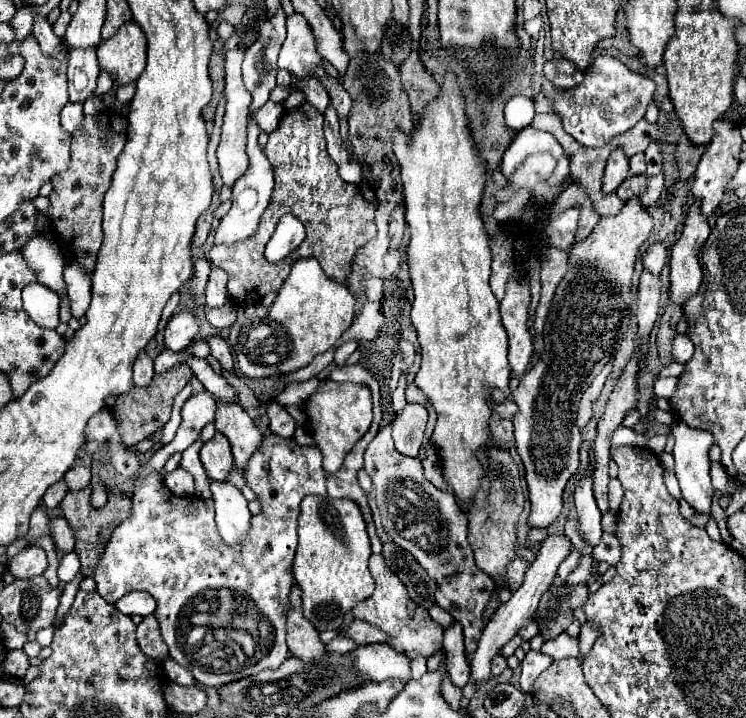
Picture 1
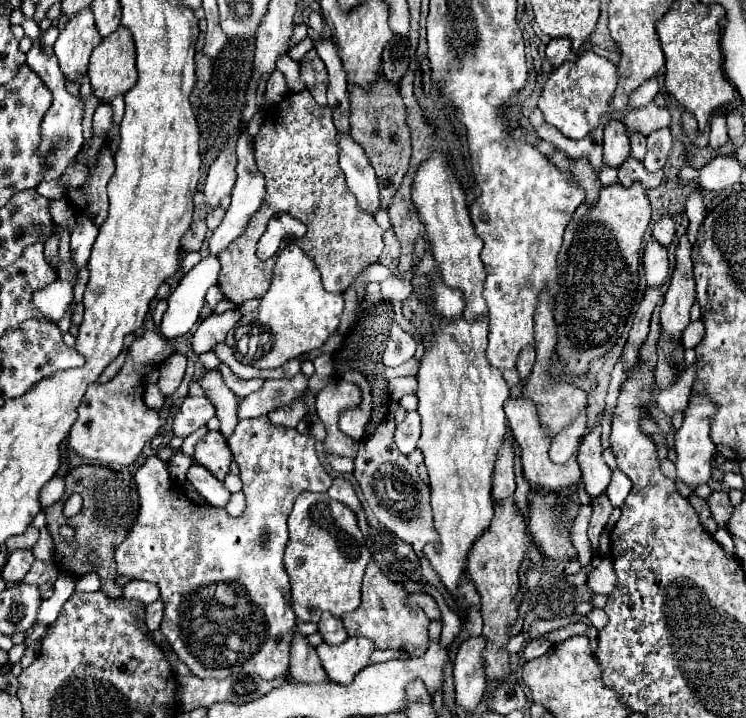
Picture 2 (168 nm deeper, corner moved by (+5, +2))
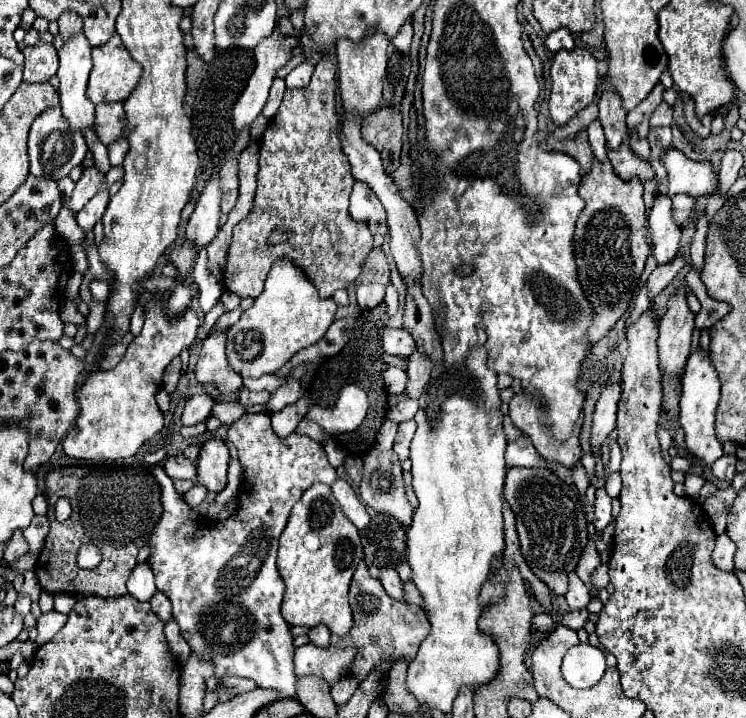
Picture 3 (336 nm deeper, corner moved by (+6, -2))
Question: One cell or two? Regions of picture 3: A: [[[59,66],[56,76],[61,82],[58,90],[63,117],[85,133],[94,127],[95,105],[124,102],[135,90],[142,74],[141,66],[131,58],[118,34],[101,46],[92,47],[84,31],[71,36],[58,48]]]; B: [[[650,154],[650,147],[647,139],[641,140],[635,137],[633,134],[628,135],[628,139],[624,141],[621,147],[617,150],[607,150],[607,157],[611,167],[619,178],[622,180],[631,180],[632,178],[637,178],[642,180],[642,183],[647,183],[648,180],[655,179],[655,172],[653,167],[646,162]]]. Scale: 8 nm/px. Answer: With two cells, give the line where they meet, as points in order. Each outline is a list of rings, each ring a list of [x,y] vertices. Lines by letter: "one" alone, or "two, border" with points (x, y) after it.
A: two, border (92, 47), (91, 69), (88, 75), (86, 95), (94, 105)
B: two, border (627, 140), (629, 146), (641, 158), (645, 159)

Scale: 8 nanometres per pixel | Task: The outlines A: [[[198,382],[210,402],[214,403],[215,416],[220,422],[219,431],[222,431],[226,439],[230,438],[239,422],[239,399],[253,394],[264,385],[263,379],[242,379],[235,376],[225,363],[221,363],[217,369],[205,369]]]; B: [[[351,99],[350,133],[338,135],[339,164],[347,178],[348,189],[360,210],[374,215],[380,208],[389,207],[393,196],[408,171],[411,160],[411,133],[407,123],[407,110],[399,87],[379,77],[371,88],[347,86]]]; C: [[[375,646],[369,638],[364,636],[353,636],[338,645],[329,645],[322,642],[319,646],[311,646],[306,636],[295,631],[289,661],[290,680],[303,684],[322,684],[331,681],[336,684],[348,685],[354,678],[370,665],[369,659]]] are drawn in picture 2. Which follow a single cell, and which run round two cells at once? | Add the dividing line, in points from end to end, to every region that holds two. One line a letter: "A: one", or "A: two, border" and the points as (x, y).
A: two, border (217, 368), (225, 384), (238, 399)
B: two, border (349, 134), (363, 149), (373, 170), (378, 186), (381, 207)
C: two, border (315, 648), (314, 651), (317, 654), (317, 658), (329, 680)

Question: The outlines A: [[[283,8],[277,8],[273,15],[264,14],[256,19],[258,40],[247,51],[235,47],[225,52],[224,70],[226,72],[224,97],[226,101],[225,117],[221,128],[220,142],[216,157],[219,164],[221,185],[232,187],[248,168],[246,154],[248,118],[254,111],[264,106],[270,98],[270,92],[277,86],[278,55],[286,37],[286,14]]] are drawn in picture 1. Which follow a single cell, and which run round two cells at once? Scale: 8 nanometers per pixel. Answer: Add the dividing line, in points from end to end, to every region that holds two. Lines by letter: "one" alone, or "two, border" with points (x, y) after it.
A: two, border (244, 51), (241, 72), (243, 83), (251, 95), (249, 107), (251, 113)

